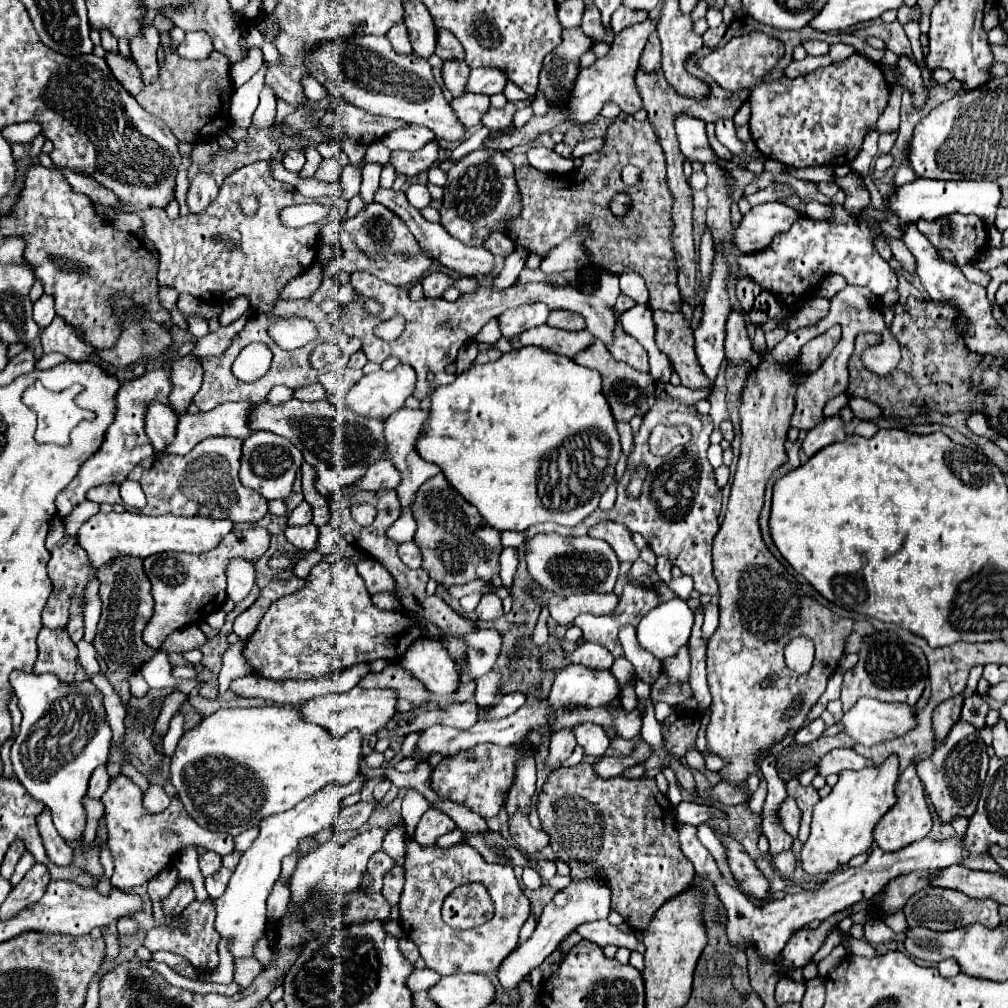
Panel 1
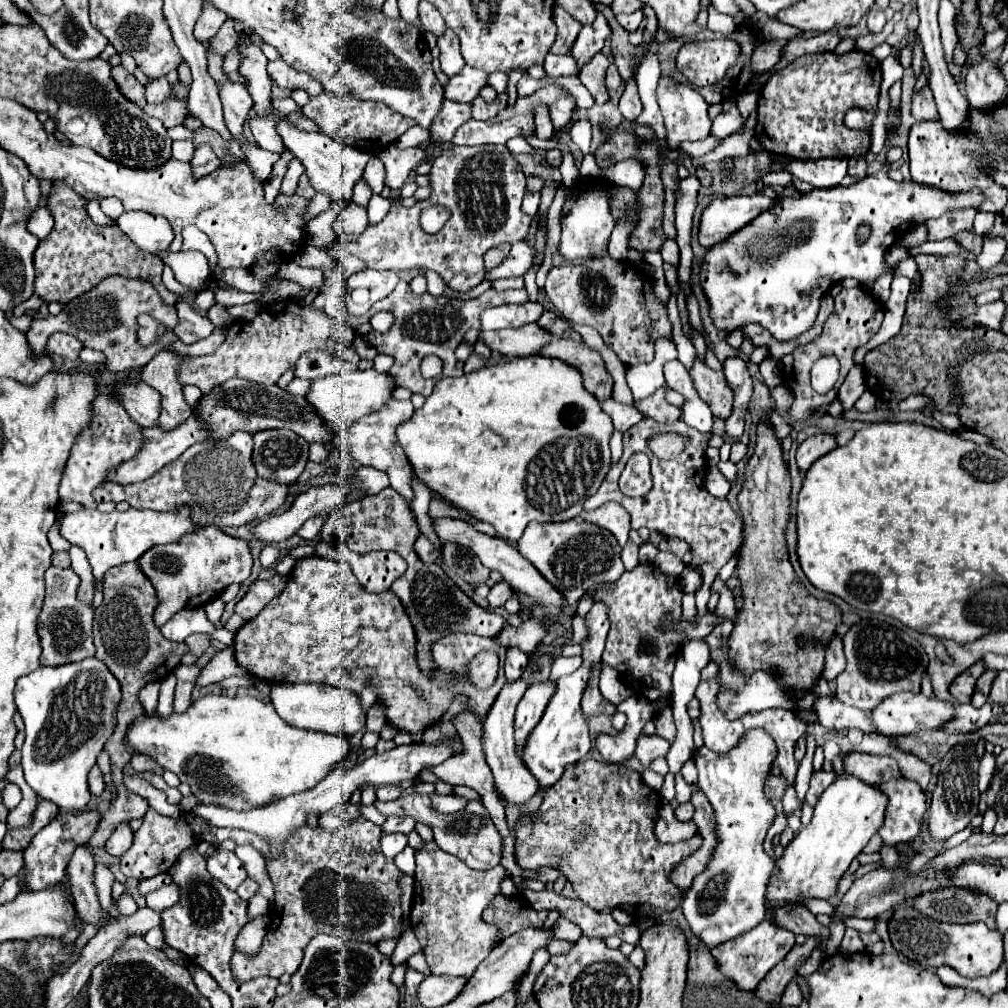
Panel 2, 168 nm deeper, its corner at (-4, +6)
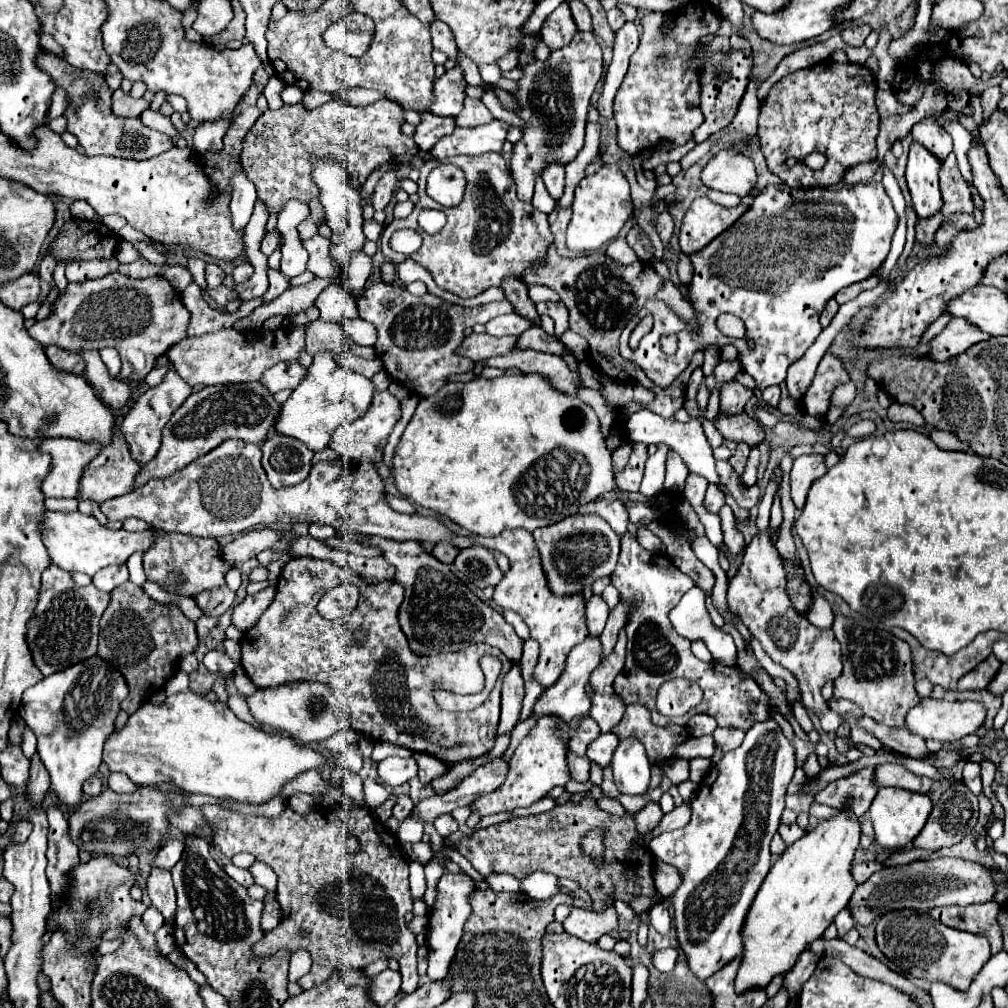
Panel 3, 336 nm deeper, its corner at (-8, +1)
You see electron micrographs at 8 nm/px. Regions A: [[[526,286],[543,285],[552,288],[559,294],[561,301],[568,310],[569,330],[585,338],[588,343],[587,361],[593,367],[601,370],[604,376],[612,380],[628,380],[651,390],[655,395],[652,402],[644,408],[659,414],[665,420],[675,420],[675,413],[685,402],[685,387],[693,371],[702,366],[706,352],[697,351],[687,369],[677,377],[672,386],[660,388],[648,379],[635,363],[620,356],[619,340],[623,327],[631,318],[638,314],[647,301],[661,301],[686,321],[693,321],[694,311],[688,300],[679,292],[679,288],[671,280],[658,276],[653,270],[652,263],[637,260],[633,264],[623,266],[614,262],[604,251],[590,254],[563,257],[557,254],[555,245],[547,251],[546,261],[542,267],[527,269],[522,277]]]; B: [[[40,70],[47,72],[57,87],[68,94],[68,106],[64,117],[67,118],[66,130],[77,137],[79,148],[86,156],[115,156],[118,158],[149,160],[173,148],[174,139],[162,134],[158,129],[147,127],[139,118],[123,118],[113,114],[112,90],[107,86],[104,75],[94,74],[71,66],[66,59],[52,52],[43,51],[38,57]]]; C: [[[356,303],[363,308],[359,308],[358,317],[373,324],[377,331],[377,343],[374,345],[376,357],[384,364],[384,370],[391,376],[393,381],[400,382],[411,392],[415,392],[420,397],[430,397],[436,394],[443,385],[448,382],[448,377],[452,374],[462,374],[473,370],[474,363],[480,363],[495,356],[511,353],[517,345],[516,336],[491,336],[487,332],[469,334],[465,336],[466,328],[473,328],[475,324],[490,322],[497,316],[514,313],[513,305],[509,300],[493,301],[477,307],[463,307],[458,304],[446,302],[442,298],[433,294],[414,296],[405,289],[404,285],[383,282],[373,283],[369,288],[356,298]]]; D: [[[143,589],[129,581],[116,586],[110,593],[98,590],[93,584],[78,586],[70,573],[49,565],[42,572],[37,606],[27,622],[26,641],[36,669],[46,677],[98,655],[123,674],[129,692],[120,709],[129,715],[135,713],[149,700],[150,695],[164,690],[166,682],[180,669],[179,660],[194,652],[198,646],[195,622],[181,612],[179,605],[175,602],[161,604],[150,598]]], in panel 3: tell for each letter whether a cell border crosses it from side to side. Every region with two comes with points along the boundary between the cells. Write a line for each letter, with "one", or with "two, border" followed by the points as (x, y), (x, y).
A: one
B: one
C: two, border (465, 336), (453, 352), (468, 357), (474, 362)
D: two, border (110, 593), (109, 601), (99, 621), (97, 654)

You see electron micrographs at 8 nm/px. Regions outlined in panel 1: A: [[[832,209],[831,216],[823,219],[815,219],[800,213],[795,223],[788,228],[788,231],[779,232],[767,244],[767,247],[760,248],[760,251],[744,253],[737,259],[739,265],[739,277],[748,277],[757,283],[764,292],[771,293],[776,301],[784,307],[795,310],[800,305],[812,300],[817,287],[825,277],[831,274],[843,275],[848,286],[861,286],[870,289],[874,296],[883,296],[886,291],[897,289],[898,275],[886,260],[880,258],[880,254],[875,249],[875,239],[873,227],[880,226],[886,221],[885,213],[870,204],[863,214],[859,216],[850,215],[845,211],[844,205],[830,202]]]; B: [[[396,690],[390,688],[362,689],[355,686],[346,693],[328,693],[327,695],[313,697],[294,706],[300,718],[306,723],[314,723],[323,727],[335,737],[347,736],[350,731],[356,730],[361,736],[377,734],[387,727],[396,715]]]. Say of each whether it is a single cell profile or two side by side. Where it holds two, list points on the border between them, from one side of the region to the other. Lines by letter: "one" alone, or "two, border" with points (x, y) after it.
A: one
B: one

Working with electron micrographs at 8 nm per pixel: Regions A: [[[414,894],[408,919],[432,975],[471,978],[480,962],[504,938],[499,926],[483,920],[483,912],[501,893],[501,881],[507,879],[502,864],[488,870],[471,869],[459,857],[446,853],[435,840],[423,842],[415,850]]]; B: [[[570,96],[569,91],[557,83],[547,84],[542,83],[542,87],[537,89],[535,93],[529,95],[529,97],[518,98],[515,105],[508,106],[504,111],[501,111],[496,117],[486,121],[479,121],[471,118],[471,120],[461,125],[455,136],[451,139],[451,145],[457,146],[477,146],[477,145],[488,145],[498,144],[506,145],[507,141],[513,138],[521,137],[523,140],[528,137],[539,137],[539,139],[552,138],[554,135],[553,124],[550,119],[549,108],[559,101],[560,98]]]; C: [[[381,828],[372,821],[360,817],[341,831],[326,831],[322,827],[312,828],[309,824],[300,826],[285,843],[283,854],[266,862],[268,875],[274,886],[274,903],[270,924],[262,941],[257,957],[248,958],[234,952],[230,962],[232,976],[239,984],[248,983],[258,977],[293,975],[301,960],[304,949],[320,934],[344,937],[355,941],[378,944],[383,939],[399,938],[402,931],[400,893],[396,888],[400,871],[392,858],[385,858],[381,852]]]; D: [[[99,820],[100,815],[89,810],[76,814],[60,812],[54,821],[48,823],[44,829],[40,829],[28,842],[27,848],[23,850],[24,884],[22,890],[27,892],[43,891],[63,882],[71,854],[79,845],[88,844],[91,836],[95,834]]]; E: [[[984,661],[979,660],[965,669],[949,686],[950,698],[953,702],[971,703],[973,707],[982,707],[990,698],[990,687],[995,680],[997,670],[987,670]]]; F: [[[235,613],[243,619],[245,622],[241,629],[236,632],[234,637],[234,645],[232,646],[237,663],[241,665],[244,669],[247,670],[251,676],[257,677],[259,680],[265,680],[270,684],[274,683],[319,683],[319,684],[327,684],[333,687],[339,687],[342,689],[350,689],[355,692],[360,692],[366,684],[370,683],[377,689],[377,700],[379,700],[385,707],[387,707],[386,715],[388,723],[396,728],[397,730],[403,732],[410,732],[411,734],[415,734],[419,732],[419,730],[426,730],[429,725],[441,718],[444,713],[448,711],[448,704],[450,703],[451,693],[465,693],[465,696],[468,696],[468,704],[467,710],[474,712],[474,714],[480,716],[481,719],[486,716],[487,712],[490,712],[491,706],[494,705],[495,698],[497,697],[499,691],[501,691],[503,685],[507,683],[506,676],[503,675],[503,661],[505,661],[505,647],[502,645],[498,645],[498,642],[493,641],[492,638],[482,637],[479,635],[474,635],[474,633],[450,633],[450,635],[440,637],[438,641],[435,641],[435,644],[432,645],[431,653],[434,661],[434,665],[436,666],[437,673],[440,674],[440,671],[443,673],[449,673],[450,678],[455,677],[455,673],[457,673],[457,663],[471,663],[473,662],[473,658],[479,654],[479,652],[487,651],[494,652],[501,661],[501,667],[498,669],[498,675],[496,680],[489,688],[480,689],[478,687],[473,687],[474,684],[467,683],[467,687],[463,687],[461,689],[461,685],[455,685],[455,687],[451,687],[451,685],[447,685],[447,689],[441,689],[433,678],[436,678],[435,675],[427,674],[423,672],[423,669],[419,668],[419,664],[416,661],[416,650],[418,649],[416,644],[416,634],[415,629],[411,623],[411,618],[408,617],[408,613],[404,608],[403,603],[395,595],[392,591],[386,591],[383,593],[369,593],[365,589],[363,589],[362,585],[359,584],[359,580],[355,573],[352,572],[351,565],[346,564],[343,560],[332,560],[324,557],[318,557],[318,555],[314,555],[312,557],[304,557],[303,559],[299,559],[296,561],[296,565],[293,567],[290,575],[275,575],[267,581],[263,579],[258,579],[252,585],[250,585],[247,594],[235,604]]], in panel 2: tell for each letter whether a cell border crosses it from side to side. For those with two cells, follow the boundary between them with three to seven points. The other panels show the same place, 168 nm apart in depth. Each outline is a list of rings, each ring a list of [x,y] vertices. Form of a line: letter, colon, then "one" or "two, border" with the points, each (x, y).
A: one
B: two, border (548, 109), (540, 105), (533, 112), (536, 135)
C: one
D: one
E: two, border (985, 669), (978, 676), (974, 684), (970, 701)
F: two, border (290, 575), (281, 591), (254, 617), (245, 622)

